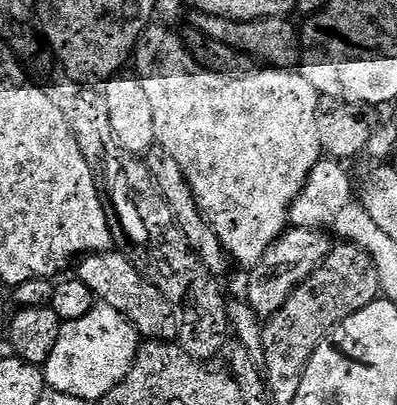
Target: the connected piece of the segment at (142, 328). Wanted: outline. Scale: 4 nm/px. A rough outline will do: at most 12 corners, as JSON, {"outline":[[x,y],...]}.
{"outline":[[119,250],[79,261],[78,279],[141,337],[177,339],[177,309]]}

